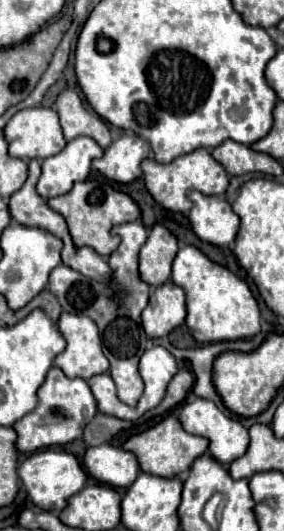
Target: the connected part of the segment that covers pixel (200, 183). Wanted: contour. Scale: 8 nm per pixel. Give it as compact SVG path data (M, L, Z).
M195 149L187 155L181 155L173 159L171 163L163 165L157 163L155 159L145 159L141 163L143 169L143 179L147 191L153 195L153 199L163 205L169 211L189 211L189 191L201 191L203 195L223 195L227 185L229 185L229 175L223 169L221 163L217 163L207 149Z

